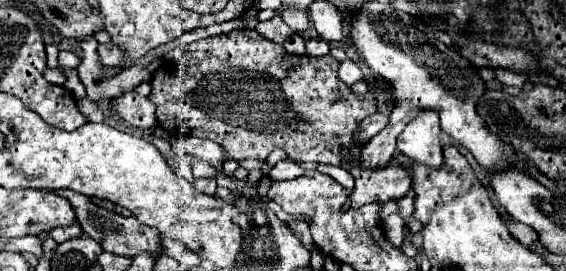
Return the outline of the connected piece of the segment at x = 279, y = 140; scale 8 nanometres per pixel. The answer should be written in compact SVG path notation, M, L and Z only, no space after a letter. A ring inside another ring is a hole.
M234 29L224 35L194 41L181 49L184 55L180 63L162 65L150 81L150 101L156 105L156 117L164 131L172 135L176 133L180 137L192 135L200 139L212 139L220 143L232 159L252 157L258 161L266 161L266 157L274 149L282 149L286 151L288 159L296 163L342 165L356 179L354 193L350 195L354 209L376 201L386 203L390 199L400 199L410 191L412 177L400 163L390 163L380 169L364 169L360 165L364 145L354 141L354 131L358 129L362 119L376 113L376 97L372 91L368 91L366 95L356 95L346 83L342 83L338 79L340 61L332 55L310 57L286 53L284 47L278 49L274 41L262 37L256 29ZM342 149L348 149L350 153L342 155Z

